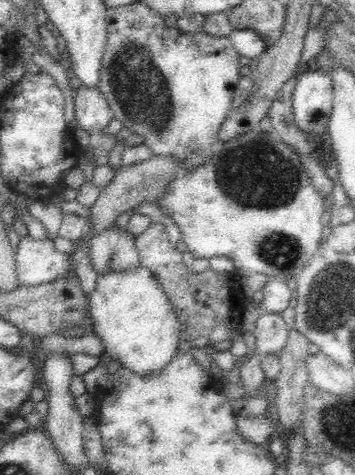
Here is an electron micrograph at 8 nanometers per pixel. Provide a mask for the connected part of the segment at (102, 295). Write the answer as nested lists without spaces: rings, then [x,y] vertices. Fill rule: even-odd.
[[[138,264],[138,268],[126,272],[97,274],[96,288],[89,297],[89,314],[93,321],[92,333],[102,340],[104,353],[118,360],[121,366],[140,376],[152,376],[161,372],[162,368],[176,356],[181,341],[180,321],[162,285],[158,284],[153,272],[145,266]]]

